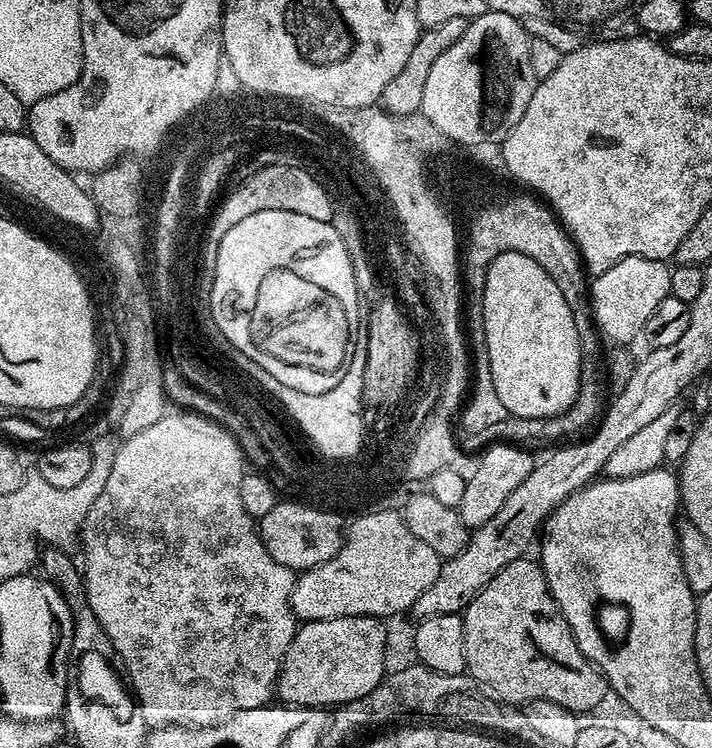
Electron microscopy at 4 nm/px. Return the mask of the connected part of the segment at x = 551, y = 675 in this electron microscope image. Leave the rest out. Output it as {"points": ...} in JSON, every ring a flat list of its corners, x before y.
{"points":[[521,558,510,562,469,602,462,613,466,642,466,672,497,700,506,704,523,705,529,700,549,700,566,706,572,712,585,714,603,698,603,683,583,684,583,680,597,679,598,669,582,654,572,637,570,626,548,589,544,571,535,559]]}

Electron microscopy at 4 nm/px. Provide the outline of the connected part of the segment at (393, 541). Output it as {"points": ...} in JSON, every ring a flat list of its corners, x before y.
{"points":[[401,513,368,516,368,520,359,520,356,527,350,529,348,536,347,545,338,557,332,557,324,564,297,575,292,590,292,613,296,615,297,621,329,620,339,616,396,616,399,612,407,613,412,604,418,602,418,598,422,598,430,586,434,586,440,573,442,557,409,530]]}

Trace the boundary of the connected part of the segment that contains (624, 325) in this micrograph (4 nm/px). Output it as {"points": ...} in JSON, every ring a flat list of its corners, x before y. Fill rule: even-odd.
{"points":[[641,256,622,258,610,270,595,277,590,284,591,313,601,337,609,336,612,342,628,342,641,335,646,318,654,314,658,302,670,294,672,268,663,260]]}

